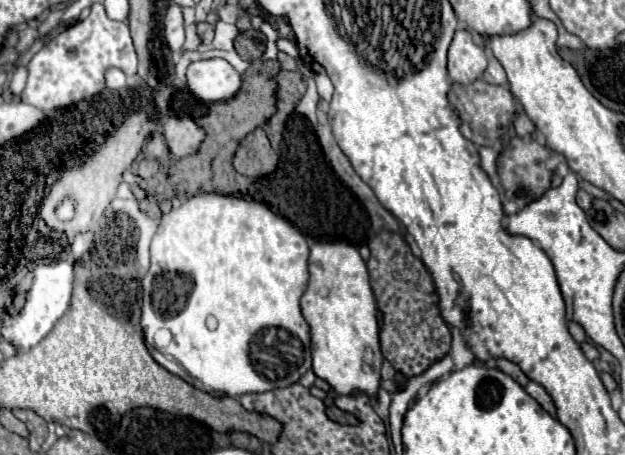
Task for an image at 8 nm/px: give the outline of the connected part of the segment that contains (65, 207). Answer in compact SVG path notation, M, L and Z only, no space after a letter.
M66 196L58 206L56 206L56 216L60 216L60 220L70 220L74 216L74 208L76 208L76 202Z

